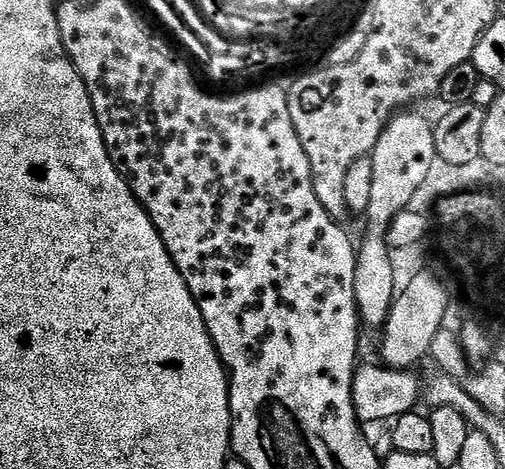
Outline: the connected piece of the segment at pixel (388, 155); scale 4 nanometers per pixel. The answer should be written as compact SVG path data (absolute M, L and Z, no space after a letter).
M397 113L386 125L378 145L371 151L370 158L374 165L374 186L372 186L372 195L366 222L368 222L368 236L364 239L364 244L359 244L356 252L356 272L354 273L354 297L361 324L365 328L376 327L383 328L384 322L388 320L388 314L392 308L398 294L398 283L396 287L396 267L392 264L393 252L390 250L390 243L385 236L388 234L388 228L392 221L405 214L412 203L412 198L424 187L424 182L428 179L428 174L432 171L432 166L437 166L436 146L434 145L433 124L427 123L420 115L408 115L412 113Z

